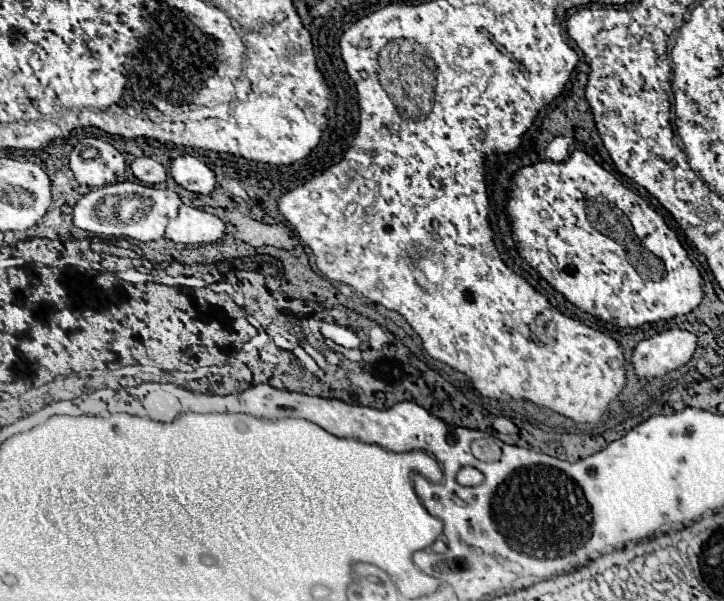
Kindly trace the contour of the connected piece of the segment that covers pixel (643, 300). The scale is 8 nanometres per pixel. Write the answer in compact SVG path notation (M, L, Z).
M575 150L569 154L569 158L565 162L553 162L553 160L539 160L533 162L529 166L519 168L513 176L511 176L511 184L509 184L509 198L507 198L507 206L505 206L505 214L509 218L509 226L511 226L511 236L515 242L515 248L519 252L519 256L533 266L539 276L543 280L547 280L559 294L565 296L565 300L569 300L575 308L621 328L640 328L646 324L653 324L659 320L667 320L673 318L677 314L687 314L693 308L697 308L701 304L703 298L703 290L701 290L701 276L699 270L695 268L695 264L689 260L685 248L681 246L677 234L665 226L663 218L649 208L649 204L637 196L635 192L631 192L629 188L625 188L611 172L607 172L601 164L597 164L587 152Z

